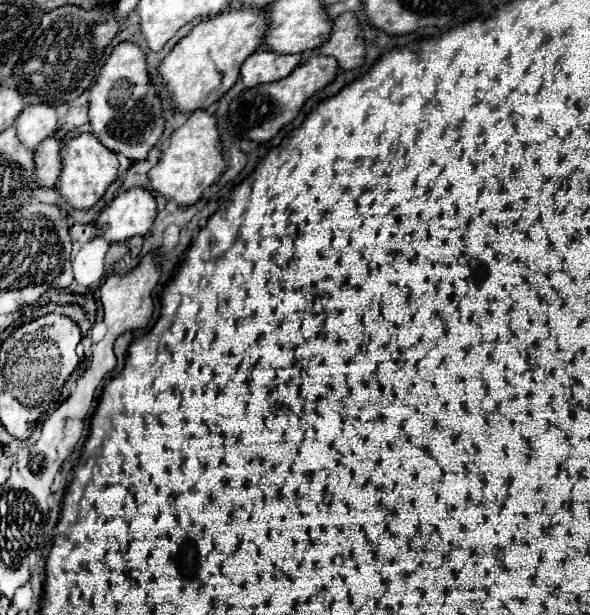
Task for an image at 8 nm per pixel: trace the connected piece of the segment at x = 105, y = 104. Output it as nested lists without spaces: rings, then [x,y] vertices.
[[[122,42],[114,48],[110,60],[104,64],[104,68],[100,70],[100,78],[96,82],[96,86],[90,90],[90,124],[94,128],[94,136],[112,152],[124,154],[130,160],[146,160],[148,152],[156,146],[156,142],[160,140],[162,132],[164,132],[164,122],[166,122],[166,110],[162,106],[162,100],[156,96],[148,96],[152,94],[154,86],[150,82],[150,74],[148,74],[148,66],[146,66],[146,54],[138,44],[132,42]]]

